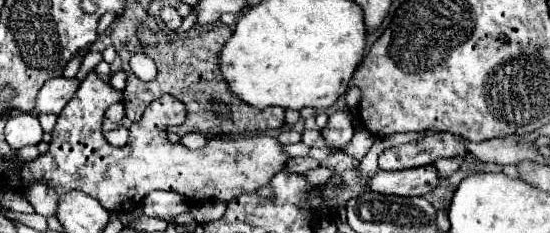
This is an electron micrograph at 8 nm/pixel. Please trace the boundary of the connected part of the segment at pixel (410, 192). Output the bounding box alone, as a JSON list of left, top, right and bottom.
[369,166,439,196]

